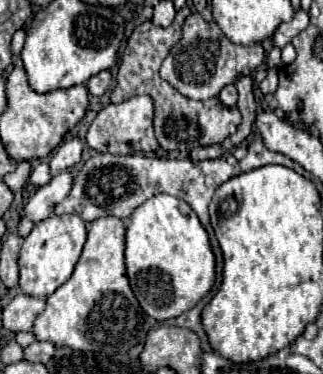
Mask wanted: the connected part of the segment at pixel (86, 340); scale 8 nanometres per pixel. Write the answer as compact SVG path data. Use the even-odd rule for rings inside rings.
M102 216L90 224L88 240L82 256L68 278L46 300L46 310L34 322L36 340L54 342L58 348L66 346L82 352L128 352L132 346L144 342L152 320L144 314L134 298L126 276L124 262L126 226L116 216Z

